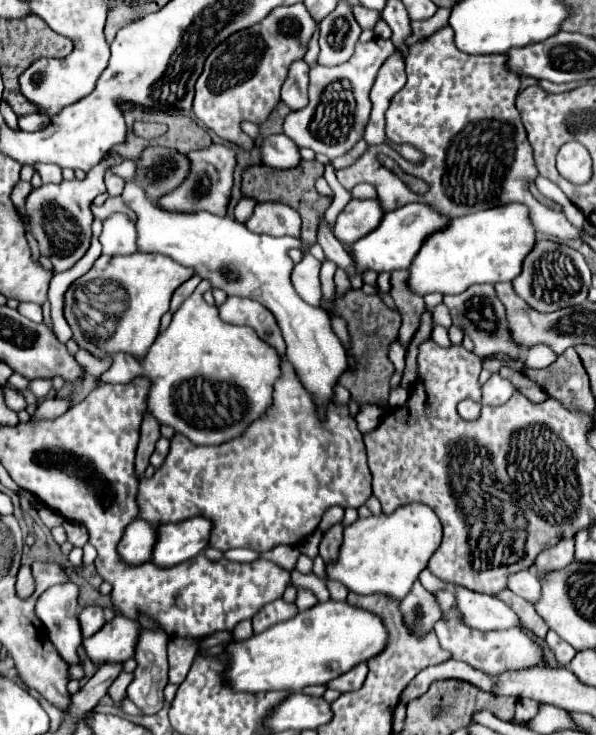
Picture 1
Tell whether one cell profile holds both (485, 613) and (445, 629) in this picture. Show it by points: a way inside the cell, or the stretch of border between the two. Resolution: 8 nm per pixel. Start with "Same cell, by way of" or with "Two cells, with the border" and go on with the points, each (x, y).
Two cells, with the border (463, 621), (465, 621), (467, 625), (470, 625), (470, 628), (475, 628), (482, 632), (506, 631), (512, 628), (521, 627)

